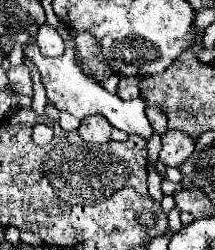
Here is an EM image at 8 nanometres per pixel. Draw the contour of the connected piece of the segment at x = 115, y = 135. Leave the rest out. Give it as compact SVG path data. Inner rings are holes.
M103 116L83 118L81 126L79 126L79 134L85 142L95 142L95 144L103 144L109 140L115 140L115 142L127 140L127 134L119 132L117 128L107 124L107 118L103 118Z

